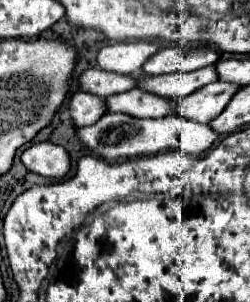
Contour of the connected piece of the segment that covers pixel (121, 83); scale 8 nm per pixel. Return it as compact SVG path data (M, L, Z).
M87 69L79 75L79 89L85 93L93 93L101 99L123 93L135 87L135 81L131 75L117 75L117 73L107 73L101 69Z

